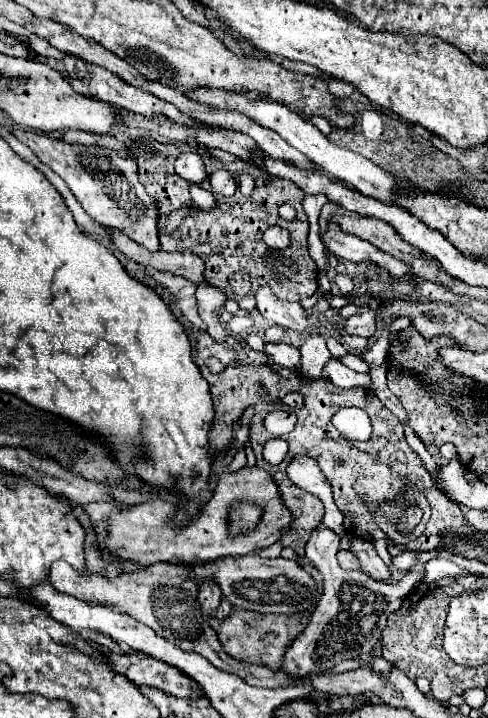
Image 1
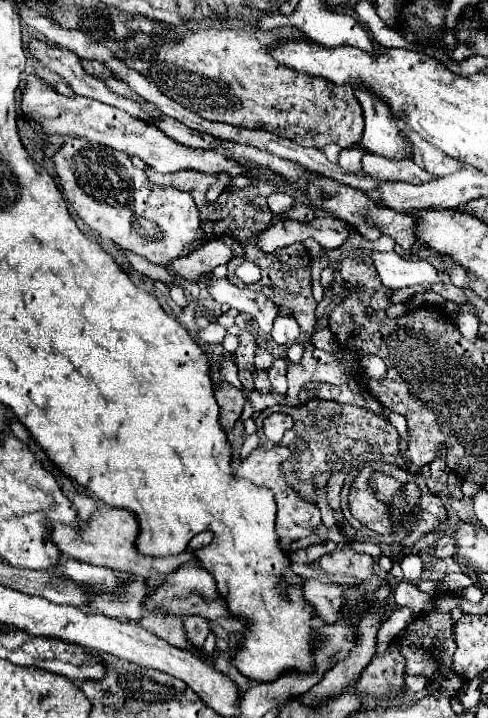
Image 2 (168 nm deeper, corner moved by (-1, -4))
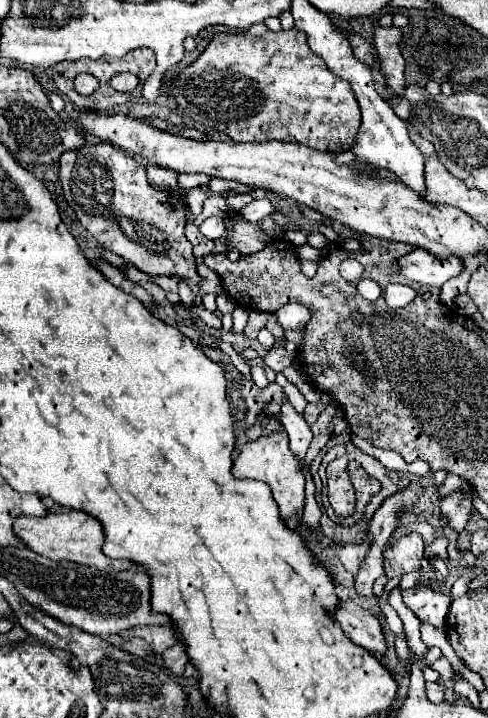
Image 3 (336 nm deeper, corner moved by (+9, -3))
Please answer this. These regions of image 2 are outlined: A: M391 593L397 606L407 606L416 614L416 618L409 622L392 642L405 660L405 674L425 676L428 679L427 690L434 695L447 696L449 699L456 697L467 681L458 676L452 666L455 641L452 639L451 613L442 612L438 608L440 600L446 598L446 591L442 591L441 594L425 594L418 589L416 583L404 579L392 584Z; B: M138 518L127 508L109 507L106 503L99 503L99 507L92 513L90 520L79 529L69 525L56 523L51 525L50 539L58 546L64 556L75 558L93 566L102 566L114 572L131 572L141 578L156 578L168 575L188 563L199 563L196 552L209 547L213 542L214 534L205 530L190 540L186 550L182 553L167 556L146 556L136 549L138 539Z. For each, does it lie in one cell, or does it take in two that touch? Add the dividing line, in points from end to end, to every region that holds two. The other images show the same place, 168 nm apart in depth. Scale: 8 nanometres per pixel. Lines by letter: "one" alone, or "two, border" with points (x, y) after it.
A: two, border (434, 595), (433, 607), (424, 613), (416, 615)
B: one

